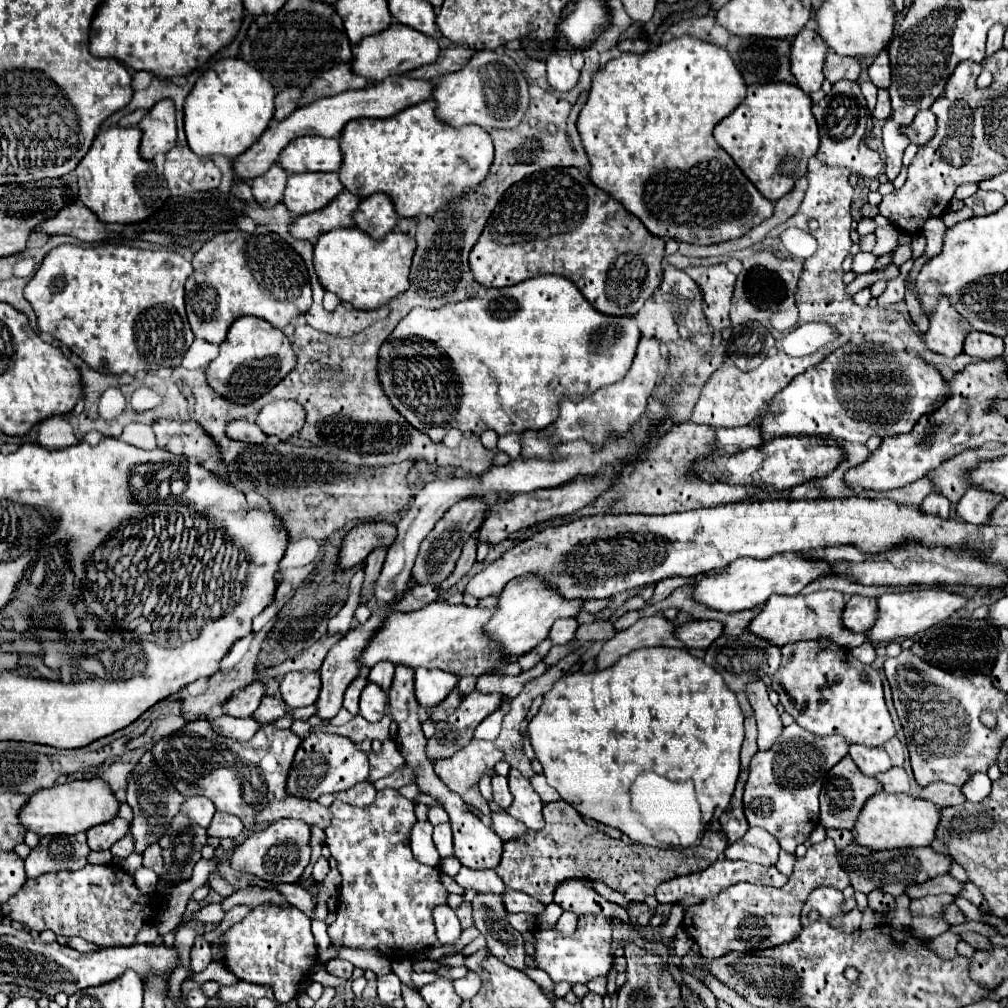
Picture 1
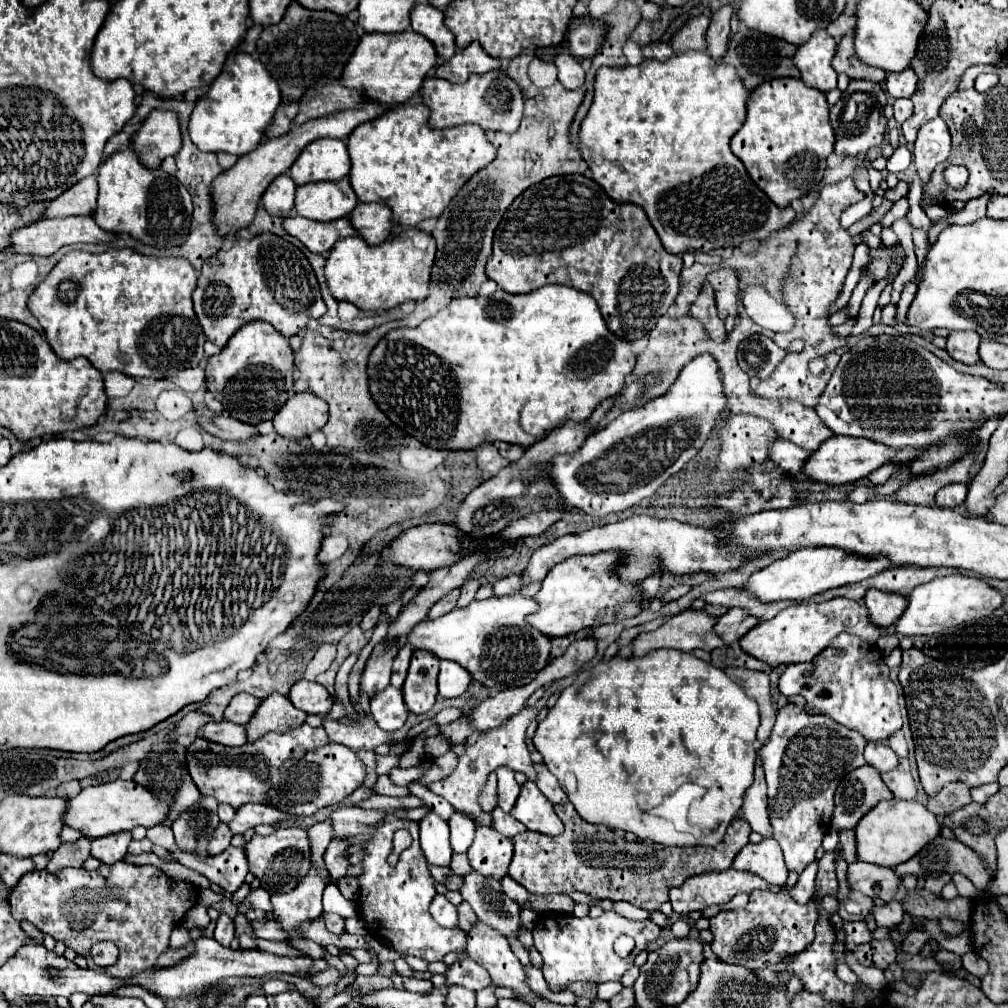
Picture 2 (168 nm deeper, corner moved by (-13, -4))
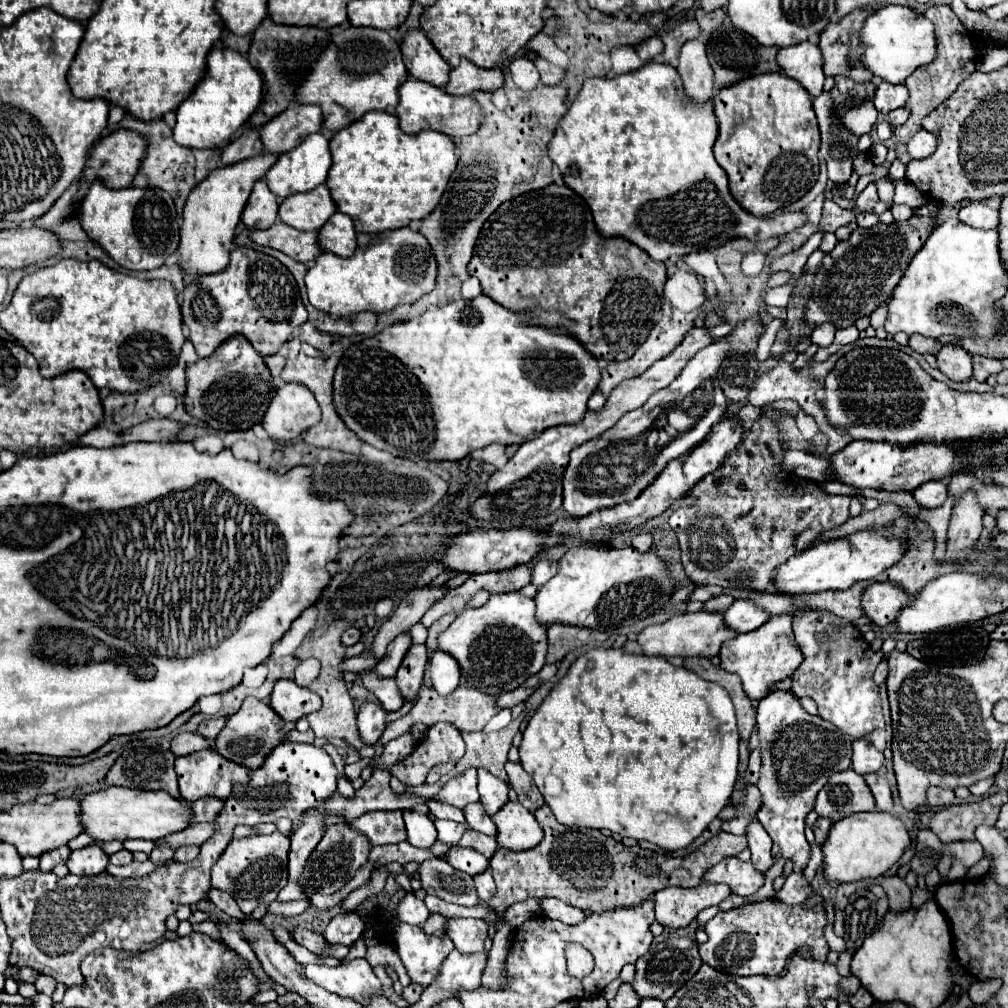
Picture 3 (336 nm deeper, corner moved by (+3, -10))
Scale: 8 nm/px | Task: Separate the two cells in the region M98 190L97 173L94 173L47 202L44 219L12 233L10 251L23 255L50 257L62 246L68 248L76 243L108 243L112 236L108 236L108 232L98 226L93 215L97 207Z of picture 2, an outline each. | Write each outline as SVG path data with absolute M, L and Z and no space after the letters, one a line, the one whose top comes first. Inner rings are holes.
M97 173L83 178L60 196L47 202L44 219L93 215L97 207L98 190Z
M70 216L66 218L45 218L32 225L19 228L12 233L11 249L12 253L28 254L35 256L50 257L59 248L72 247L76 243L98 244L108 243L112 236L108 236L106 230L100 228L94 219L90 216Z

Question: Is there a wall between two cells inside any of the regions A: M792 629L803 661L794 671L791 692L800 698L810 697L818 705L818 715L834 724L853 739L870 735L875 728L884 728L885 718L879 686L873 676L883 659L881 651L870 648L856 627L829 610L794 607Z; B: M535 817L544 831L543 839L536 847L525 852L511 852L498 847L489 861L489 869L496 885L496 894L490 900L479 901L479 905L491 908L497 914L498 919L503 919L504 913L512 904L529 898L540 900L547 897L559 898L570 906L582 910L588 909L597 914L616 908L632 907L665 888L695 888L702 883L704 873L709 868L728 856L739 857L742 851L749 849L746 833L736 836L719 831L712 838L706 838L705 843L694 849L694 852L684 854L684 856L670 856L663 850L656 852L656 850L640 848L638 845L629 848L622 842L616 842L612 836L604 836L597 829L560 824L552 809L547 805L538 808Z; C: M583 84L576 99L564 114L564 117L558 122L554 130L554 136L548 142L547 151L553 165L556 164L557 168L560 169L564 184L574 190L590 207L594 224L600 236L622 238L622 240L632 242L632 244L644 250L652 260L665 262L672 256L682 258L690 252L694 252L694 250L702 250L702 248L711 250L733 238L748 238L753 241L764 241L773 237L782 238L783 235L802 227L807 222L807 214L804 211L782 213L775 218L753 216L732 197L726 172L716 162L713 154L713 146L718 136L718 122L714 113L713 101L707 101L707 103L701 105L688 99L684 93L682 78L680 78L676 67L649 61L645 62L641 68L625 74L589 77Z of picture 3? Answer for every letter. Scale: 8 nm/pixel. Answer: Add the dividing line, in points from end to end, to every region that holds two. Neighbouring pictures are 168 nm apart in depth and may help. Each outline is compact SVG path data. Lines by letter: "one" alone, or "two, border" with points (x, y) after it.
A: one
B: one
C: one

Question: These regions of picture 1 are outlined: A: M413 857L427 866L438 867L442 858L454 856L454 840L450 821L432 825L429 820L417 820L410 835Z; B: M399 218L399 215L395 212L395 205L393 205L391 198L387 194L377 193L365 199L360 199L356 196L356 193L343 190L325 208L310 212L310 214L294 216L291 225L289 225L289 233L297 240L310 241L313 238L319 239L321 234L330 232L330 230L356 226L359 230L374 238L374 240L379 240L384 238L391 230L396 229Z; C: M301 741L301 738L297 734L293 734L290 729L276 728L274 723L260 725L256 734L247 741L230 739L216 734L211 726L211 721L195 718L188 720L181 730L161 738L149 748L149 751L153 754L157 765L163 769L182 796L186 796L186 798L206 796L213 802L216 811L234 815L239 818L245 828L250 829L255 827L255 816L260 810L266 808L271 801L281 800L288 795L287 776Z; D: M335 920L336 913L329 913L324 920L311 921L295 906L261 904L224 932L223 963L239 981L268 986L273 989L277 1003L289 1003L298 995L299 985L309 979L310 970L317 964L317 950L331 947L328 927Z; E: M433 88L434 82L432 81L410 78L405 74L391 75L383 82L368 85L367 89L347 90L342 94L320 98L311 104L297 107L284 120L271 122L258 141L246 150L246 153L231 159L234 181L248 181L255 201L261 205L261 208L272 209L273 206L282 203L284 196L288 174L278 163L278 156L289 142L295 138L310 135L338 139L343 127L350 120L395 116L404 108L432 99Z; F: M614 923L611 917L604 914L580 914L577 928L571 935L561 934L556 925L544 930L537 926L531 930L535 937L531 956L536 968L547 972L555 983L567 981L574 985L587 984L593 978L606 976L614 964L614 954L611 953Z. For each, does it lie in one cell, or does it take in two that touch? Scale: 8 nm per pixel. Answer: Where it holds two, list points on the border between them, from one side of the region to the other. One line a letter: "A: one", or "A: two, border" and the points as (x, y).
A: two, border (434, 825), (431, 836), (440, 858)
B: two, border (360, 199), (352, 213), (352, 220), (355, 225)
C: one
D: two, border (312, 921), (311, 932), (314, 945), (318, 949)
E: two, border (277, 162), (275, 161), (266, 172), (249, 182)
F: one

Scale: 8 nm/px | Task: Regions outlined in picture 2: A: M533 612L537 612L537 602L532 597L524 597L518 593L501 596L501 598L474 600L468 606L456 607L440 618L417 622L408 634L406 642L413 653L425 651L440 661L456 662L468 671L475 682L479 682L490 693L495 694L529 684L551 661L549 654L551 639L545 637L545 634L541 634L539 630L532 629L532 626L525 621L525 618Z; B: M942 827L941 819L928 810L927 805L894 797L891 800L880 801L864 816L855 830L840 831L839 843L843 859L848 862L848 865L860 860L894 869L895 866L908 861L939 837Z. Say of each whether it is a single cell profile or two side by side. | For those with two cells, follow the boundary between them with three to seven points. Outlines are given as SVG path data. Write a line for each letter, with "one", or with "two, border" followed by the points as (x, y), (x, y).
A: one
B: two, border (853, 830), (856, 845), (858, 859)

